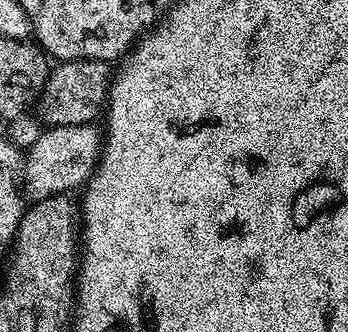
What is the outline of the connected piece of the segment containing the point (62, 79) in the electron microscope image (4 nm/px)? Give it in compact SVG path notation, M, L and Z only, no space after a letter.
M67 59L59 62L51 70L42 87L36 104L41 122L49 127L85 127L95 122L94 118L103 114L110 93L112 67L95 59Z

